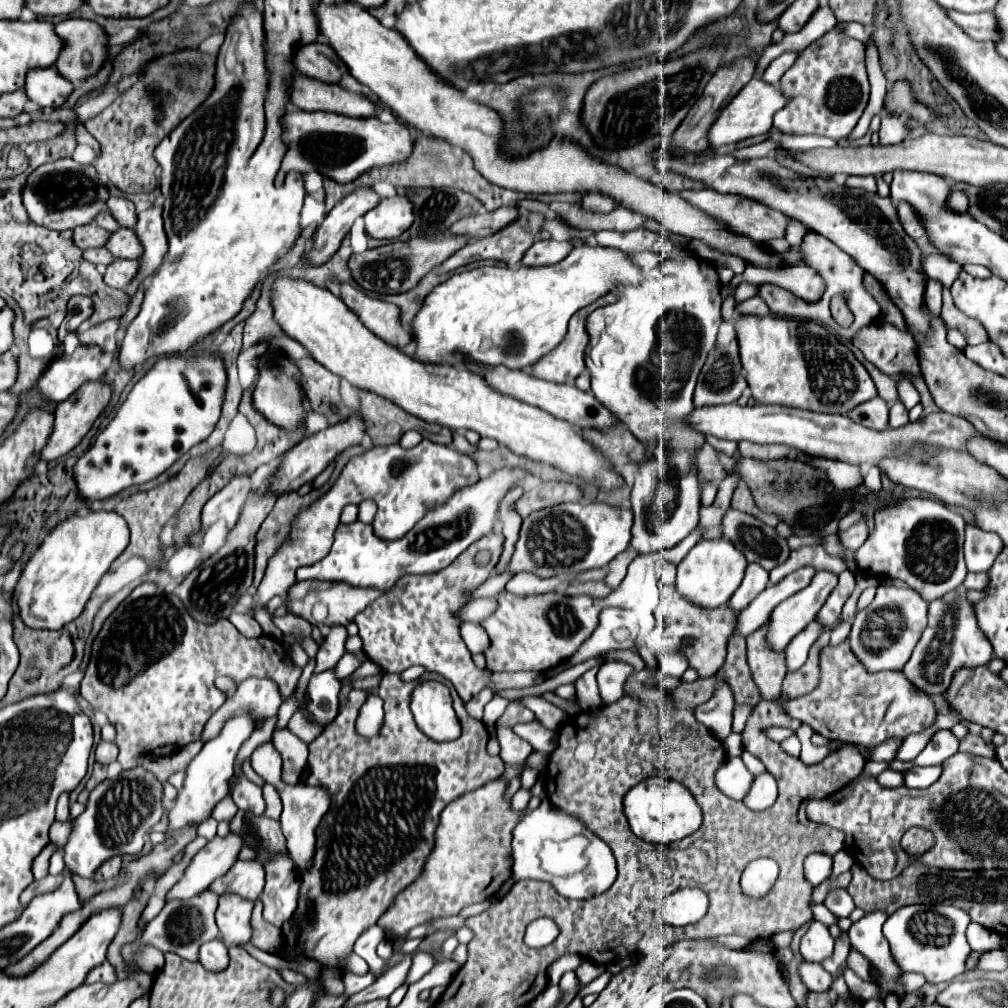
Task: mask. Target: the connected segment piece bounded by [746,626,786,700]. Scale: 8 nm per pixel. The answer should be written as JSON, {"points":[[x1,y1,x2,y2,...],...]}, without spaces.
{"points":[[766,626,746,638,748,644,748,664,752,670,752,678,760,688,762,698,774,700,780,696,780,686,786,676,784,652,772,652,764,642]]}

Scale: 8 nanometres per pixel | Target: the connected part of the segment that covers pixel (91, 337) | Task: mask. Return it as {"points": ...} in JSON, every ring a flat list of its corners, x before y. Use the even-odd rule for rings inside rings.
{"points":[[110,318,106,322,96,324,94,328,86,330,86,332,78,332,80,342,82,344,98,344,98,346,102,346,106,350,106,354,114,356,114,352,118,350,116,332,120,330,120,320,122,318]]}

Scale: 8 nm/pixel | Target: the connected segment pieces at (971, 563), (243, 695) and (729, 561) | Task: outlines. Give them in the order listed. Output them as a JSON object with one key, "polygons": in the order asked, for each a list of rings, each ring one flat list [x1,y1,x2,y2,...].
{"polygons":[[[968,524,965,529,964,558,968,572,988,572,1004,542,998,534]],[[248,678,244,680,236,694,232,698,228,698,222,708,218,708,214,712,214,716,206,722,204,732,202,732,202,740,210,740,212,736,216,736,224,724,224,720,228,720,230,716,236,716,236,712,244,710,252,710,256,720,262,718,272,718,278,714,278,708,282,704,282,696,278,690,278,684,274,680,268,678]],[[702,540,698,542,686,558,678,564,676,590,698,608,720,608,726,606,734,590,740,586,746,568,746,558,738,552,730,540]]]}

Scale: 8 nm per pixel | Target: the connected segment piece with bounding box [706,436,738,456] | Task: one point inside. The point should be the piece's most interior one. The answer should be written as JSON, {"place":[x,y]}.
{"place":[724,446]}

